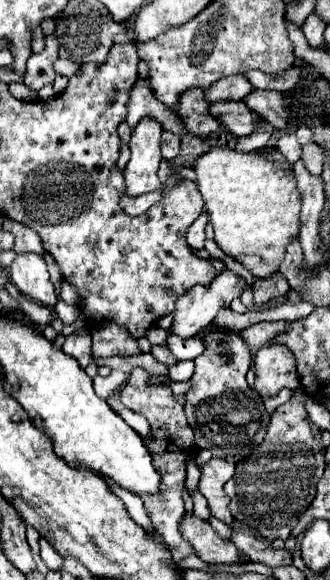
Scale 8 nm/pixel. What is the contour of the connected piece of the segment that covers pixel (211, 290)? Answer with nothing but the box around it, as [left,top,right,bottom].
[172,269,248,339]

